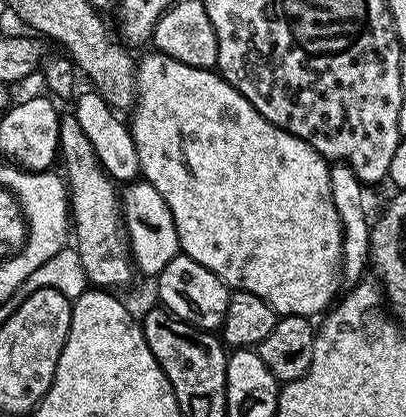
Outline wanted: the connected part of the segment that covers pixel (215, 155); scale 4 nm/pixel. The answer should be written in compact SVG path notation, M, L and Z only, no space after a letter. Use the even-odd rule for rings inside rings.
M150 52L137 62L135 67L135 93L137 95L133 109L130 111L129 131L137 152L139 173L157 192L161 192L161 200L169 204L169 212L173 212L173 224L177 228L179 249L188 254L197 264L205 264L209 272L213 272L232 291L244 290L253 292L253 296L261 296L265 304L275 309L276 315L296 314L298 317L310 319L313 314L322 315L336 301L339 290L339 265L345 261L343 253L343 222L337 214L331 195L331 166L328 159L322 158L305 140L296 138L287 130L274 126L237 88L233 88L214 69L202 66L181 64L165 54Z

